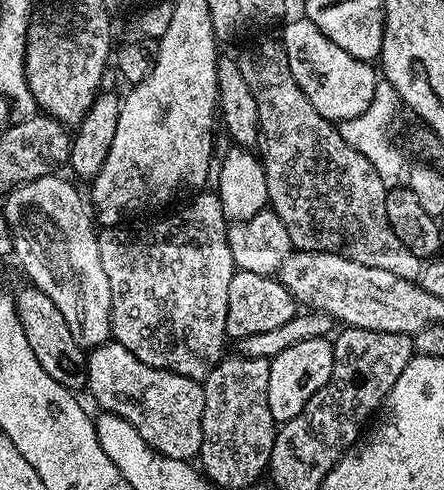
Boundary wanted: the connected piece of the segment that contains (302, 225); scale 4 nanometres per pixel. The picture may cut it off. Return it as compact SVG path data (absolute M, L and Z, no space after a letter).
M275 39L268 41L260 41L250 49L246 50L238 57L238 67L242 73L242 77L246 80L248 88L252 91L252 95L258 106L258 119L260 134L262 140L262 158L265 167L265 178L268 184L269 206L274 210L274 213L284 223L284 227L288 230L290 244L295 250L312 250L313 253L334 253L342 254L345 258L352 259L353 262L361 263L366 267L383 268L384 271L389 271L392 275L399 275L400 278L408 279L409 281L418 281L420 271L422 270L423 260L418 256L413 256L408 247L404 247L397 238L396 233L391 230L391 224L388 223L387 213L387 189L384 187L383 179L376 172L375 165L360 152L356 151L346 143L343 139L341 130L330 122L313 107L309 102L308 97L304 95L304 91L300 89L300 85L296 83L296 79L292 76L291 68L288 67L287 52L284 51L281 40Z

